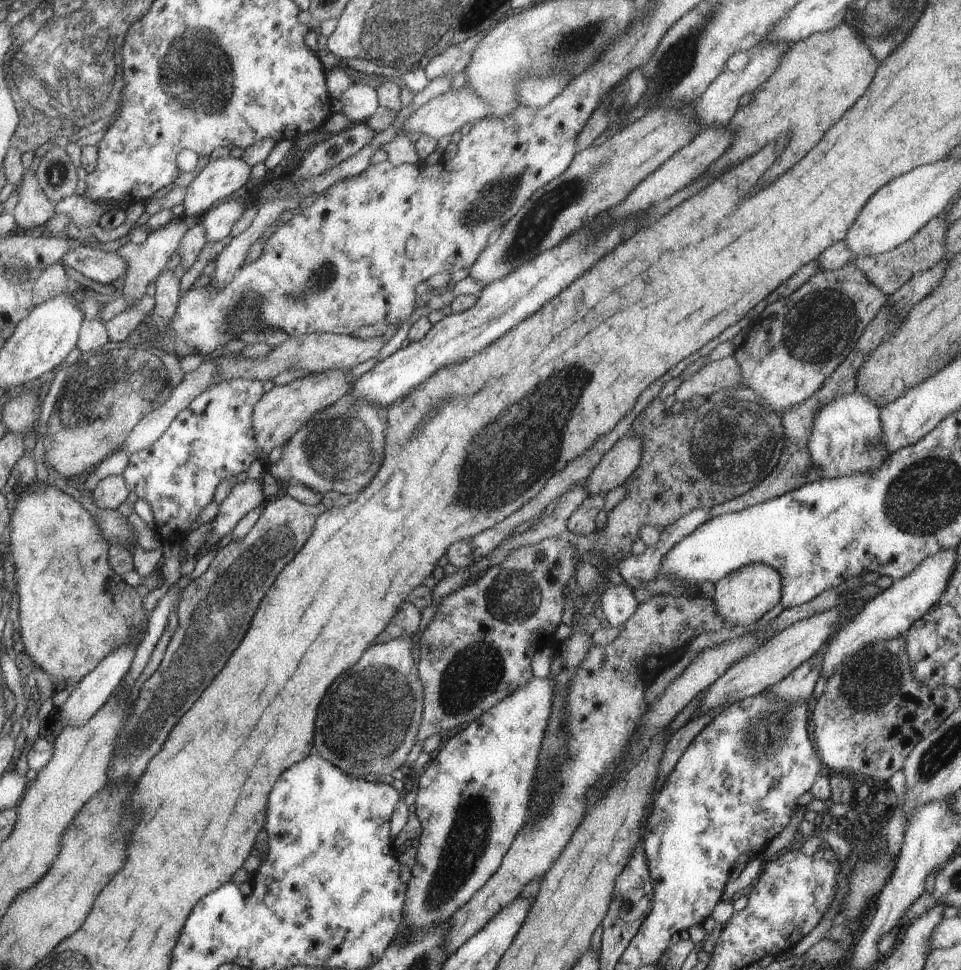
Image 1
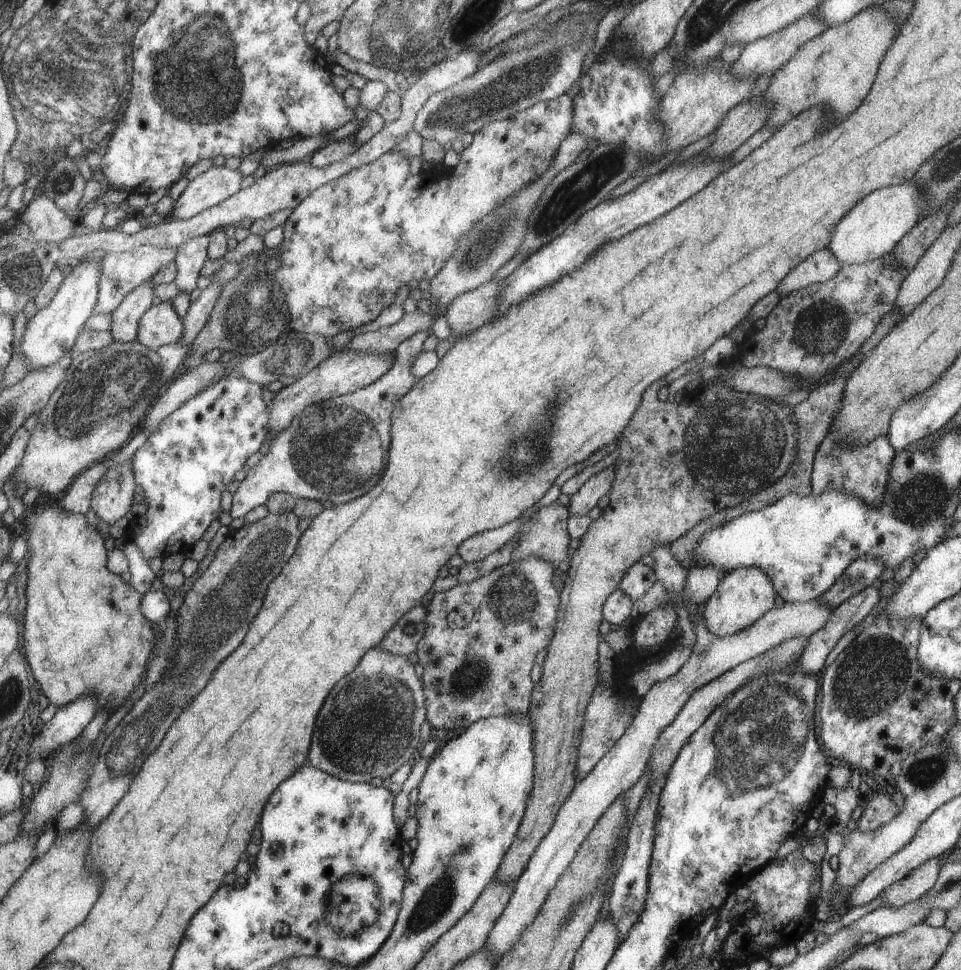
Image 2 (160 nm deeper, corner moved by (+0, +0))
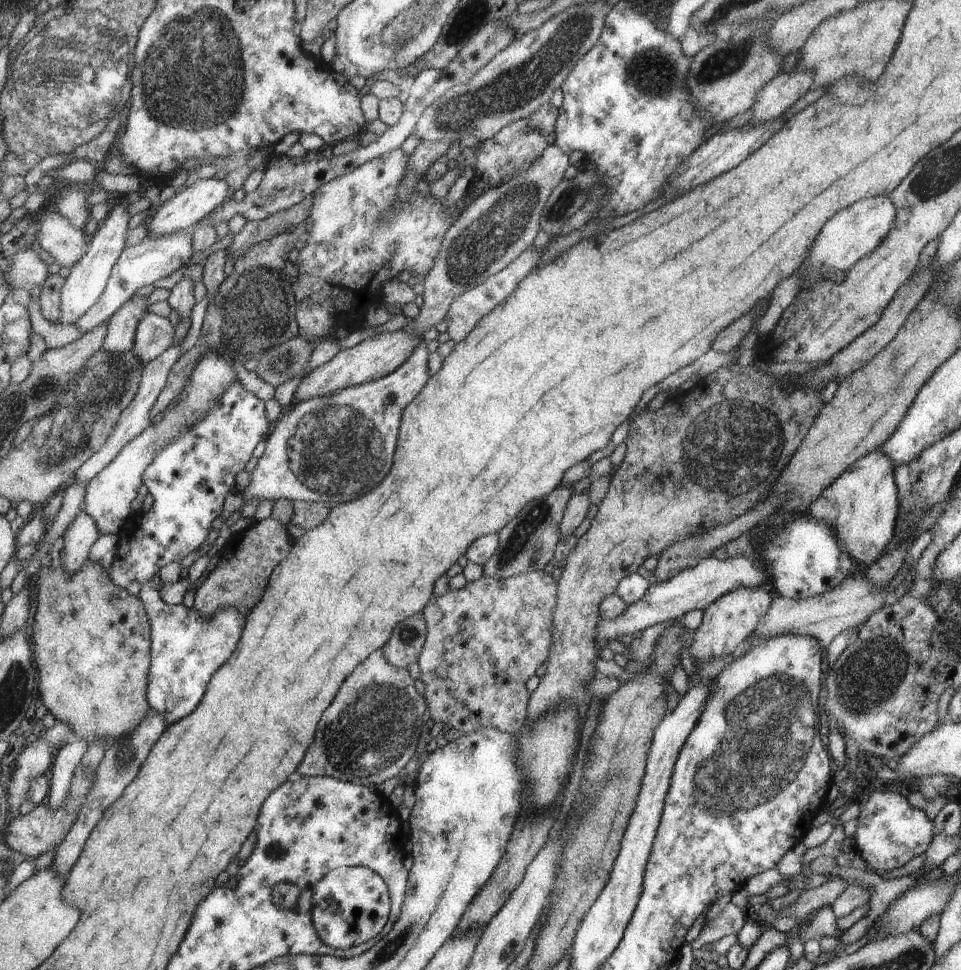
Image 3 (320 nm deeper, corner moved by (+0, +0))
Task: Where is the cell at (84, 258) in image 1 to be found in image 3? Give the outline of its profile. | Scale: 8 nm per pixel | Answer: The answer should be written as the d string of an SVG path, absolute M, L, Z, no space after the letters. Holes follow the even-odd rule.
M181 232L163 237L145 238L140 244L126 247L111 272L111 278L108 279L106 290L95 306L90 311L86 311L75 322L74 326L78 330L87 333L99 324L108 321L139 288L148 286L148 284L155 284L160 279L170 276L172 272L176 272L179 268L189 264L194 252L193 238L188 233Z

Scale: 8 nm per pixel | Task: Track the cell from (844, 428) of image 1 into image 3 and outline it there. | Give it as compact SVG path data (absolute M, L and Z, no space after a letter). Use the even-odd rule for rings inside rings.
M879 450L872 451L864 458L858 460L854 466L843 472L818 500L811 504L807 512L809 516L819 521L824 521L831 526L841 549L848 553L854 563L860 567L870 567L878 562L885 552L888 543L895 538L895 527L899 516L899 487L895 484L895 471L891 460Z

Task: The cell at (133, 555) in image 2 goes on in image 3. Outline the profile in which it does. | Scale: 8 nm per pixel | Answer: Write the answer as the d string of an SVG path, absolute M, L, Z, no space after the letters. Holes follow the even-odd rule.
M150 582L142 583L137 596L146 606L151 623L152 692L147 692L147 701L152 704L152 712L170 725L188 716L200 704L212 672L216 672L236 650L251 609L224 607L207 617L182 603L176 606L164 603L160 591L150 586Z

